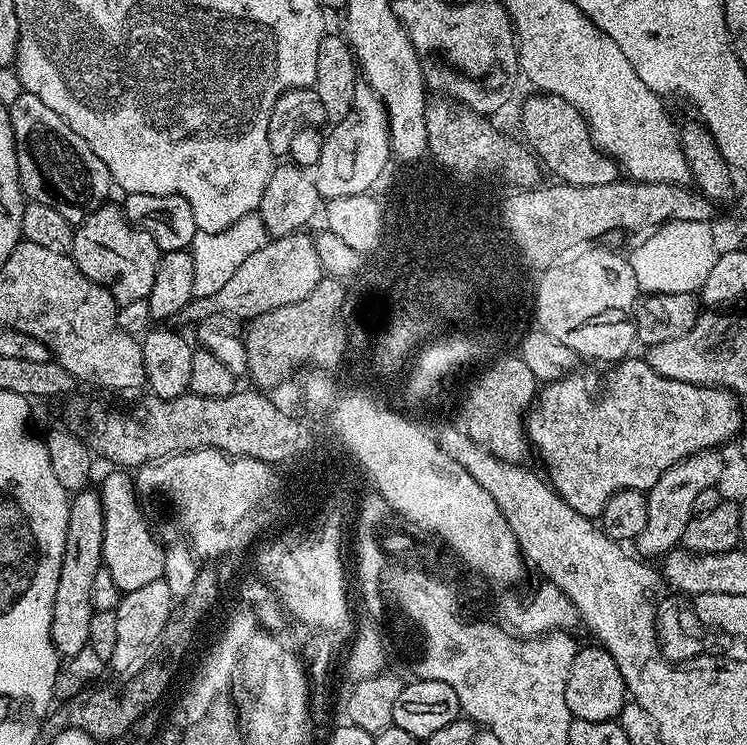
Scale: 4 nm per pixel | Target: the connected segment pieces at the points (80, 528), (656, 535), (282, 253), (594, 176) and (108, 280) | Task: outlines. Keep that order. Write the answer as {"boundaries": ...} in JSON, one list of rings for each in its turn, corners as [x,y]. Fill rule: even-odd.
{"boundaries":[[[[85,490],[75,493],[68,505],[68,529],[66,530],[66,550],[62,558],[62,570],[58,574],[58,590],[54,590],[54,610],[50,618],[50,638],[57,653],[67,658],[78,654],[78,650],[88,647],[90,638],[90,585],[94,574],[102,567],[102,530],[104,515],[100,493],[96,490]]],[[[705,450],[696,452],[693,456],[685,456],[683,460],[670,466],[670,470],[666,470],[666,474],[662,474],[662,478],[658,478],[658,482],[654,482],[654,486],[648,489],[646,527],[634,542],[635,551],[641,557],[663,557],[683,541],[686,526],[694,515],[694,498],[702,494],[704,487],[717,487],[724,476],[724,460],[720,454],[716,450]]],[[[308,234],[269,239],[260,250],[242,262],[222,290],[210,297],[193,298],[184,307],[183,319],[207,322],[214,314],[226,314],[238,321],[250,322],[255,316],[278,310],[278,306],[290,306],[306,298],[326,273],[319,262],[313,237],[304,235]]],[[[533,94],[522,106],[524,127],[527,131],[522,135],[523,143],[533,149],[543,167],[548,168],[563,183],[576,184],[578,187],[592,187],[599,184],[614,183],[618,180],[618,165],[611,156],[605,156],[592,142],[592,134],[588,130],[588,122],[577,108],[560,96]]],[[[105,202],[101,208],[94,210],[72,233],[72,261],[98,286],[102,286],[115,298],[117,305],[126,302],[138,302],[147,300],[150,290],[154,290],[154,274],[158,270],[158,262],[162,255],[160,248],[142,229],[135,228],[124,216],[123,207]]]]}

